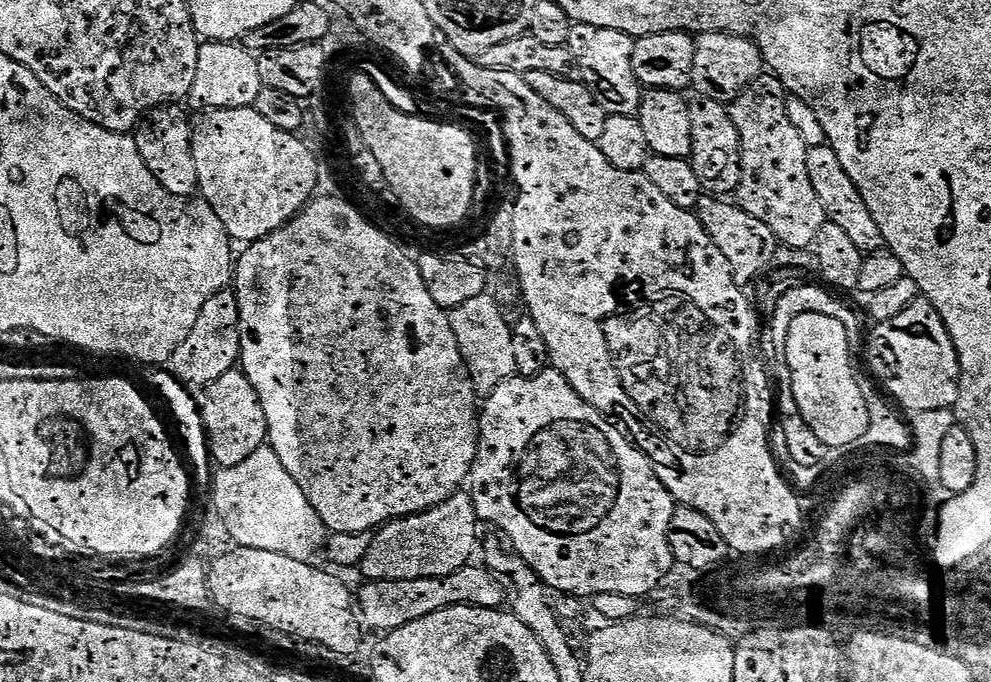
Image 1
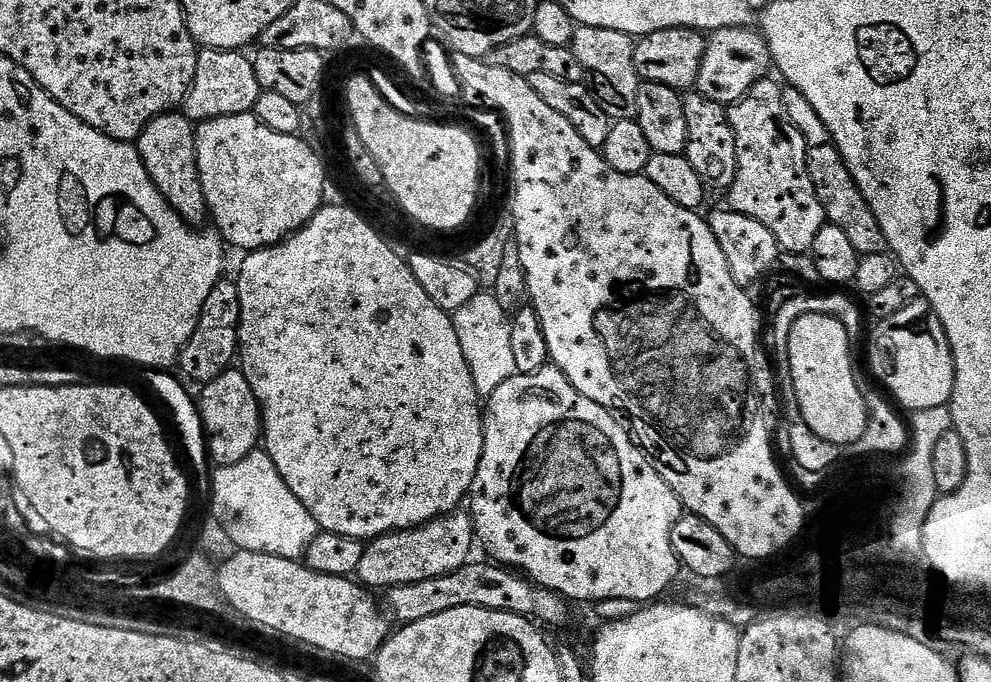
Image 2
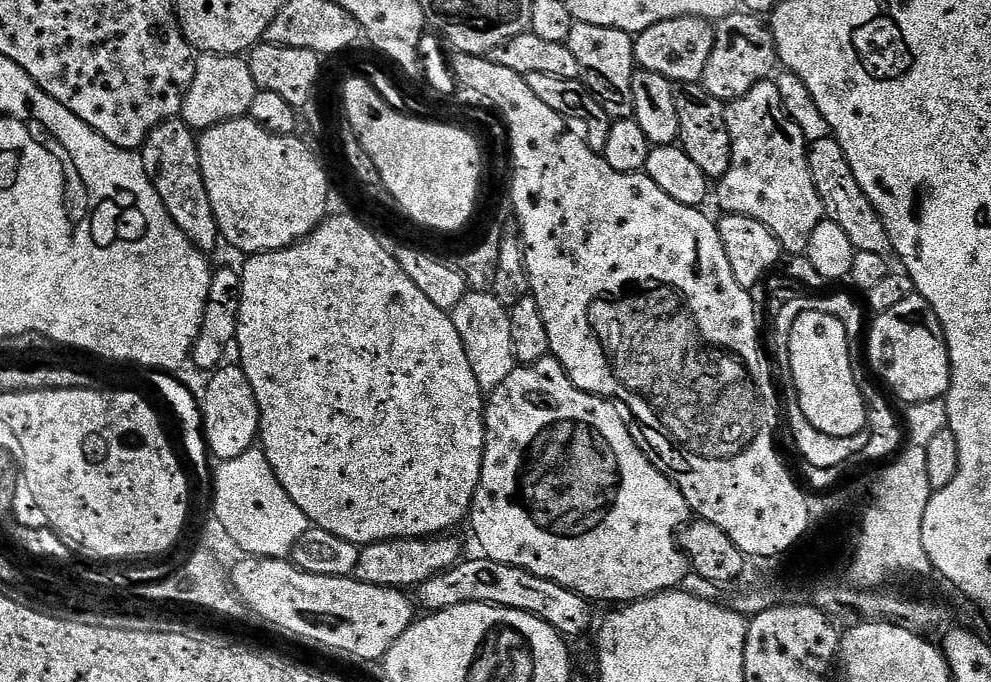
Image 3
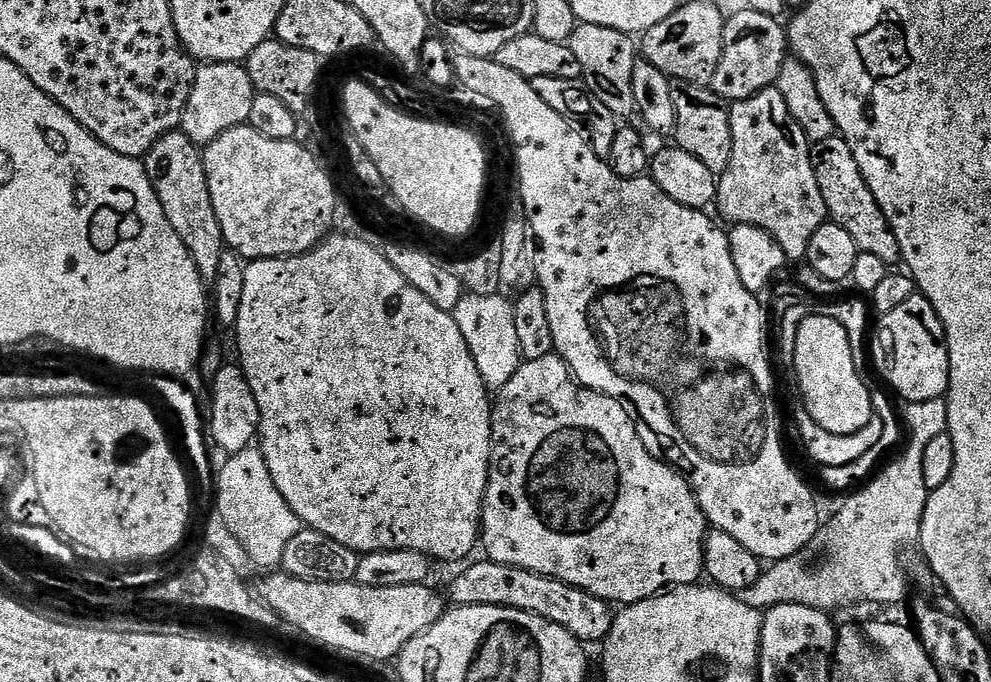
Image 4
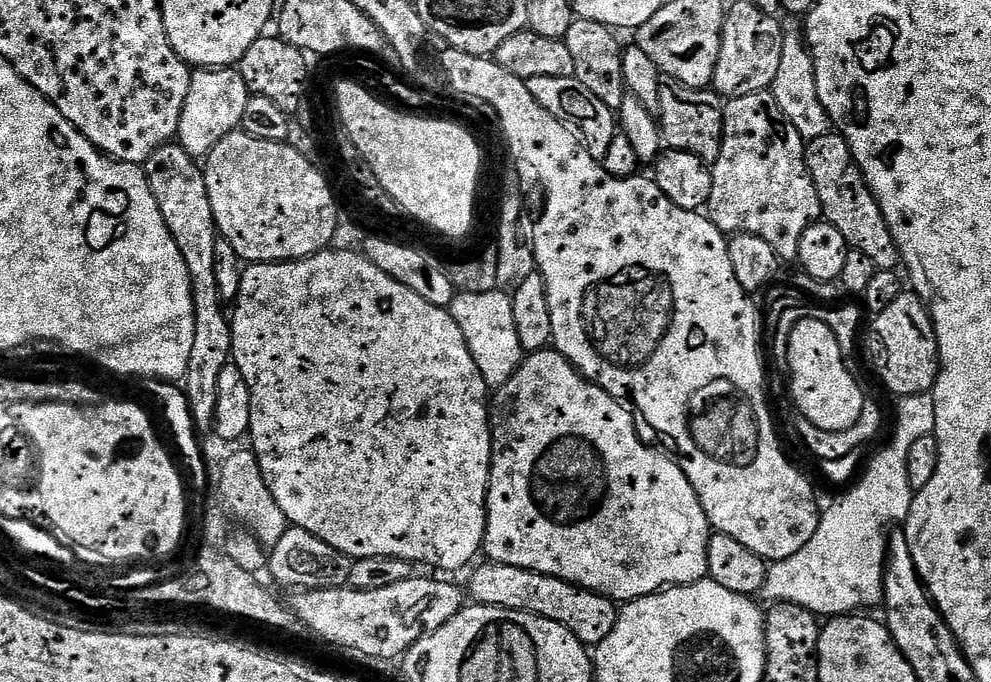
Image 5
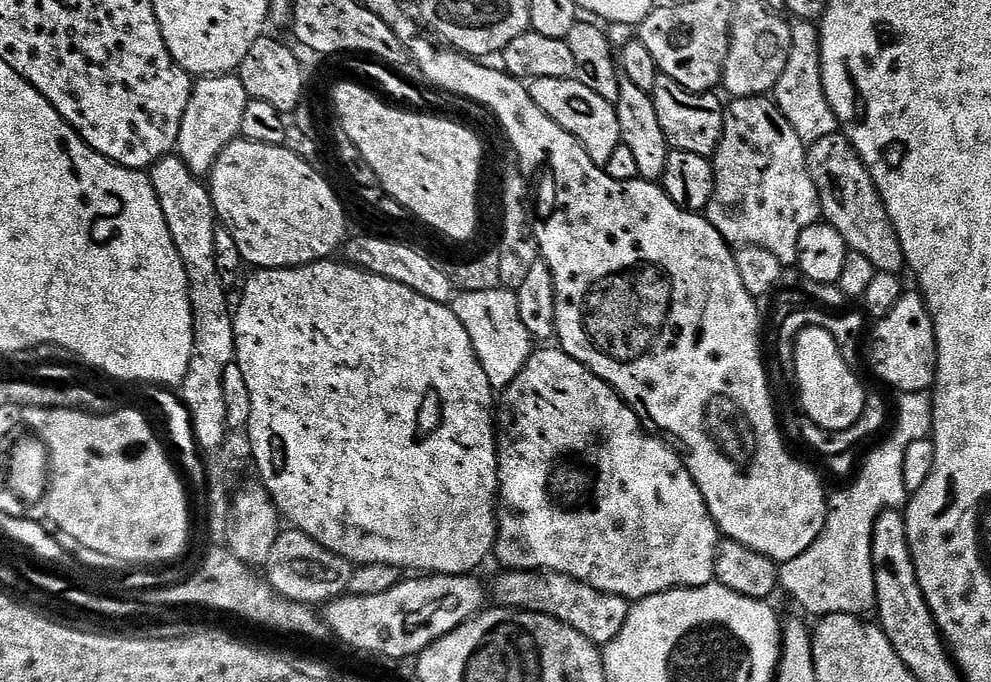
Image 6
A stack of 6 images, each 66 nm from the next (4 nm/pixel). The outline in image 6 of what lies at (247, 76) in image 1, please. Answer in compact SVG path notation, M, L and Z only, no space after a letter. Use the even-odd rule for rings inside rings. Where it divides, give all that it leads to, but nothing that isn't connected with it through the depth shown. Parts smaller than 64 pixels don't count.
M239 75L205 76L193 83L186 114L182 114L182 130L178 130L178 142L174 149L175 155L190 166L193 174L207 177L214 162L218 162L218 154L238 139L242 130L242 114L248 102L246 86L242 86Z

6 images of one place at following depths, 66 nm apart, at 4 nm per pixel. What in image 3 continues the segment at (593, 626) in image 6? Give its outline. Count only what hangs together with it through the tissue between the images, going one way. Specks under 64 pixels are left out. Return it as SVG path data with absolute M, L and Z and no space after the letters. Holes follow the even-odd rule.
M487 558L479 559L461 559L453 568L439 572L434 578L419 585L414 592L419 607L428 614L463 604L493 604L499 608L513 608L542 618L542 622L546 622L565 638L580 636L591 626L593 605L577 592L571 592L566 586L558 586L558 582L538 578L521 568Z

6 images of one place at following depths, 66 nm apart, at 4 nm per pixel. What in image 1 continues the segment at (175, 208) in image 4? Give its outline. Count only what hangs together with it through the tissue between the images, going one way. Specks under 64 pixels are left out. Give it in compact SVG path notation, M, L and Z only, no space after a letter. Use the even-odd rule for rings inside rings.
M163 104L161 108L155 108L136 125L134 135L142 162L146 162L150 174L158 178L160 185L171 196L192 198L198 192L198 170L194 170L192 126L182 109L180 104Z

